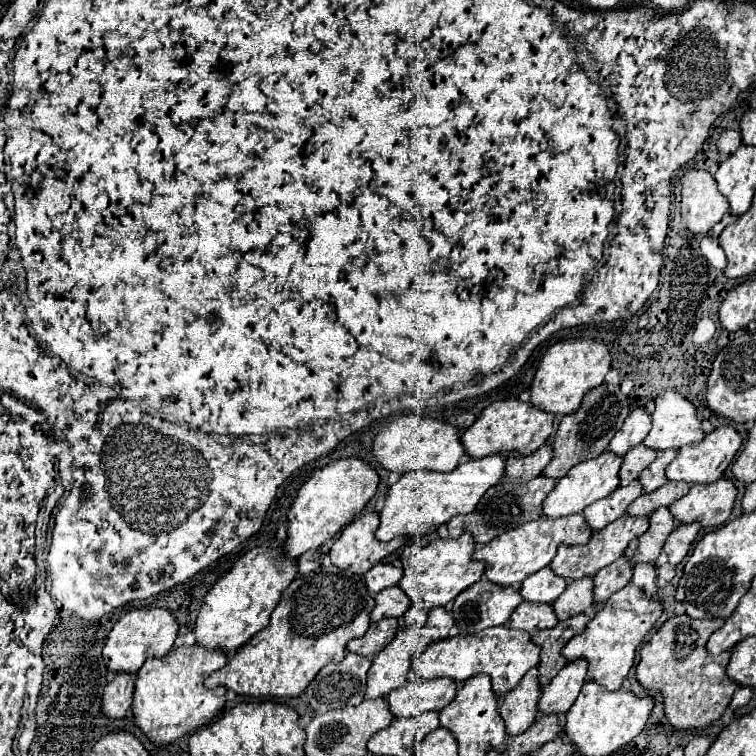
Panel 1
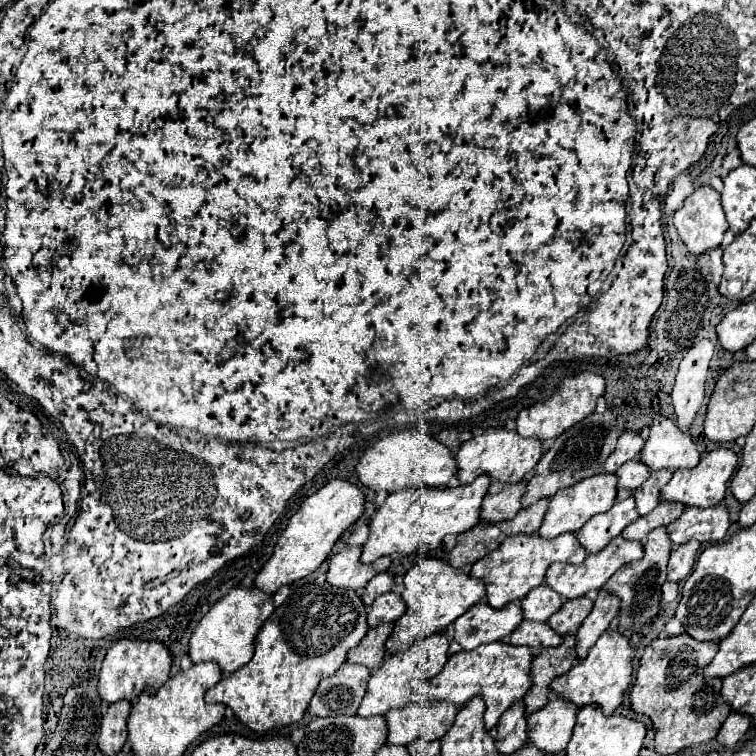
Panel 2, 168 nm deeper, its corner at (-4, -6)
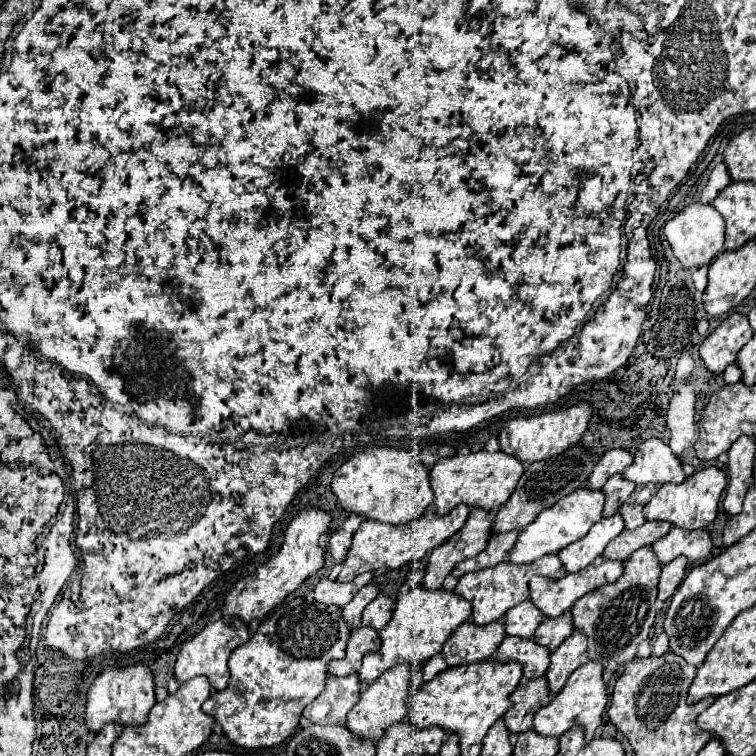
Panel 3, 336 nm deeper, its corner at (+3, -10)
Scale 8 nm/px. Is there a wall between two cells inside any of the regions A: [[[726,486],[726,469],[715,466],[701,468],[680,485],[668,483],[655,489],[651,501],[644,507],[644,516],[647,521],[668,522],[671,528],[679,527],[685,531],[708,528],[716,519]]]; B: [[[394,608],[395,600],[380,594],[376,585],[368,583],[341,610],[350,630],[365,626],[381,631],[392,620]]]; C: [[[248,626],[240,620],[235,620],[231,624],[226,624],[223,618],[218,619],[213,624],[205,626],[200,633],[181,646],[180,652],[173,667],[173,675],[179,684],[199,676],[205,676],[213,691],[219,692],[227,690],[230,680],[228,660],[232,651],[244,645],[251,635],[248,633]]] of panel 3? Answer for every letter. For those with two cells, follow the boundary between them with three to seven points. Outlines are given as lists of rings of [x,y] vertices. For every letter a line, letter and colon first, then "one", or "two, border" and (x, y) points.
A: one
B: two, border (379, 594), (363, 609), (360, 620), (361, 625)
C: one

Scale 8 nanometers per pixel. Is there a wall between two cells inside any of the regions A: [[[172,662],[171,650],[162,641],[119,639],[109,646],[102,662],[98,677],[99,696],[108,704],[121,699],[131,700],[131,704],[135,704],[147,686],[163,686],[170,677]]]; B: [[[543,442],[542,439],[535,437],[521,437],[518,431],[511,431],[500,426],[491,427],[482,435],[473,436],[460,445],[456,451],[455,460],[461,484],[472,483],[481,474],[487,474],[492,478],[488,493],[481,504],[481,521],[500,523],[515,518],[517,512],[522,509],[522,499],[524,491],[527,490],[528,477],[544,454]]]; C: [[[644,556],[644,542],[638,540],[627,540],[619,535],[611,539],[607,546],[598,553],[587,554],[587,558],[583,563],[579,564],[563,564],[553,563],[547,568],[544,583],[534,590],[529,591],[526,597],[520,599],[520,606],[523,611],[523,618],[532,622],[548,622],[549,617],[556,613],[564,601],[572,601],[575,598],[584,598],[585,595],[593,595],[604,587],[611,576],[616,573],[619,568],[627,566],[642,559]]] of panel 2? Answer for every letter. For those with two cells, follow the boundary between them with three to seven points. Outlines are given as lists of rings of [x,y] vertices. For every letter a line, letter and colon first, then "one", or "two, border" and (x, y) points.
A: one
B: two, border (527, 477), (514, 482), (492, 479)
C: two, border (545, 581), (548, 586), (565, 600)

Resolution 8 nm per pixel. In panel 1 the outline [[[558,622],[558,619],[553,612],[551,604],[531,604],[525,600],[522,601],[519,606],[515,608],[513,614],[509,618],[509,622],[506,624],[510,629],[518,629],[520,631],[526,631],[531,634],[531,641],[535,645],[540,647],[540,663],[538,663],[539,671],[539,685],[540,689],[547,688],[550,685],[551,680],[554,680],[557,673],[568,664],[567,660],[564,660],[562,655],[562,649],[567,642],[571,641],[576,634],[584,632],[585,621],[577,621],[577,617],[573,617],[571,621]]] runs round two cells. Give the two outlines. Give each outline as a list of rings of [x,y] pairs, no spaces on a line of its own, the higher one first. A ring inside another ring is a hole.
[[[523,600],[513,611],[506,626],[532,634],[543,629],[554,629],[557,623],[551,604],[531,604]]]
[[[585,621],[558,622],[554,629],[543,629],[531,634],[531,641],[540,647],[540,663],[538,663],[540,689],[547,688],[557,673],[568,664],[562,655],[562,649],[576,634],[584,632]]]

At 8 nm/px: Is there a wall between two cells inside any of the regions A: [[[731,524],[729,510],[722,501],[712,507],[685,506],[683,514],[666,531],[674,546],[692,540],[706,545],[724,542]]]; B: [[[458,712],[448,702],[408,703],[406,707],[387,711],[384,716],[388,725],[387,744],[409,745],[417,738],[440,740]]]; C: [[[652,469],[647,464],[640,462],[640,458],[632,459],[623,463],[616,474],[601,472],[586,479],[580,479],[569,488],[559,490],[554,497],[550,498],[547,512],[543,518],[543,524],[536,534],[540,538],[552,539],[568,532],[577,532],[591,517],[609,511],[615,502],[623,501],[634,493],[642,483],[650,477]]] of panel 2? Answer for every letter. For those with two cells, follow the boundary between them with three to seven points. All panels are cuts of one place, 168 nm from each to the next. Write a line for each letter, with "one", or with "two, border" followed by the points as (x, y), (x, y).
A: one
B: one
C: two, border (616, 473), (616, 487), (616, 501)

